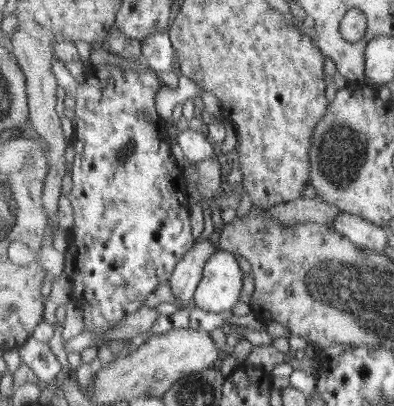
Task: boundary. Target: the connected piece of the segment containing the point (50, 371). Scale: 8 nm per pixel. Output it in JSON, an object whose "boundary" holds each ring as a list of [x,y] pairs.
{"boundary":[[[31,337],[22,347],[19,354],[21,361],[33,370],[35,376],[48,384],[63,371],[56,354],[50,350],[46,342]]]}

